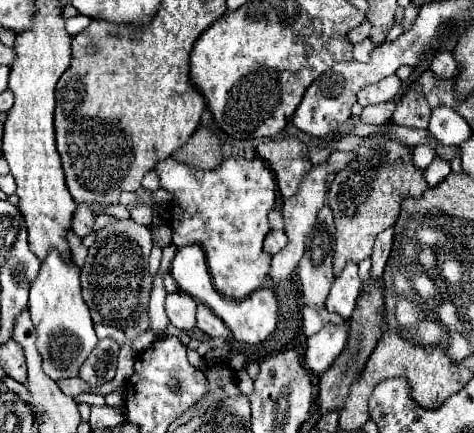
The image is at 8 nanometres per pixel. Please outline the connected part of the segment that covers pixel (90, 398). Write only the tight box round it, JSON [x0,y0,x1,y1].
[73,393,106,406]

